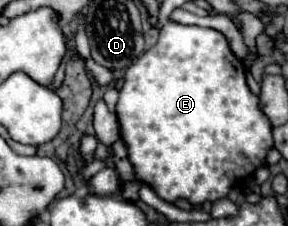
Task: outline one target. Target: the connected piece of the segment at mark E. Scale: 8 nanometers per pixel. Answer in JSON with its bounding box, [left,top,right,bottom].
[116,20,272,204]

